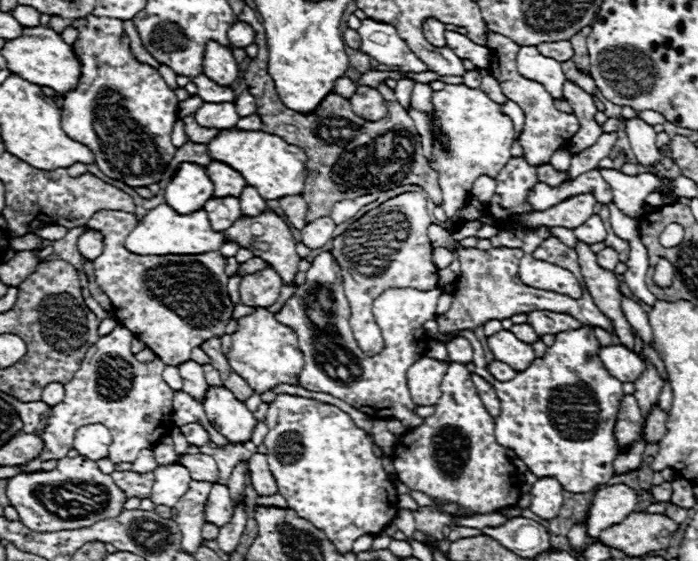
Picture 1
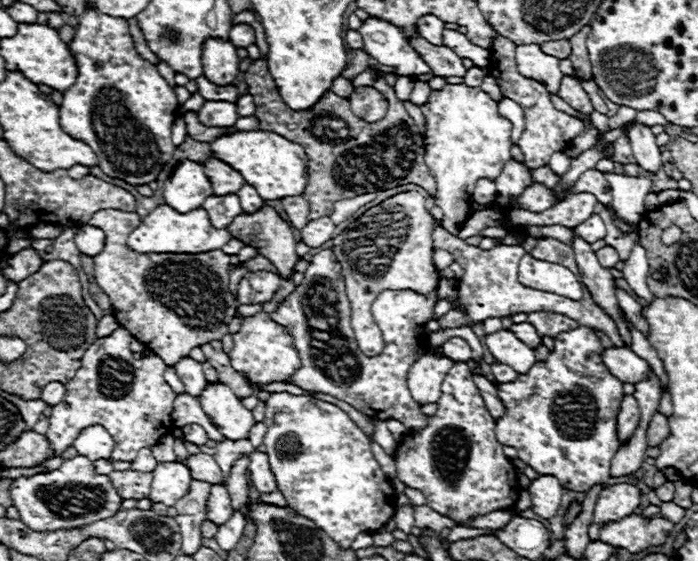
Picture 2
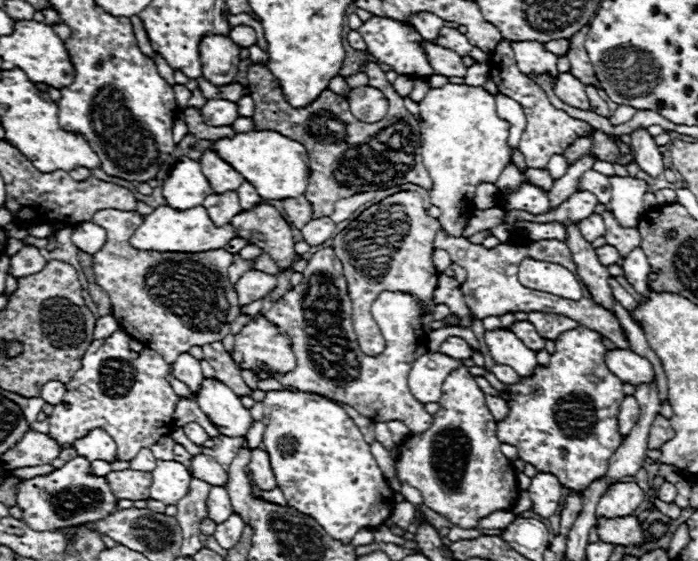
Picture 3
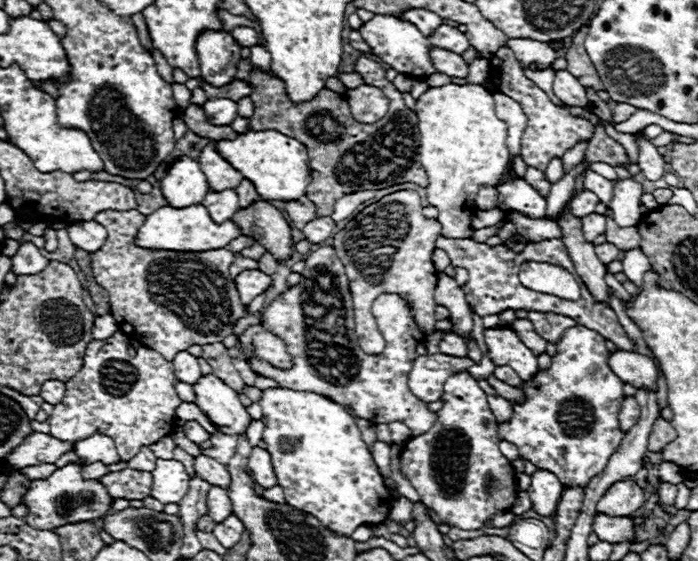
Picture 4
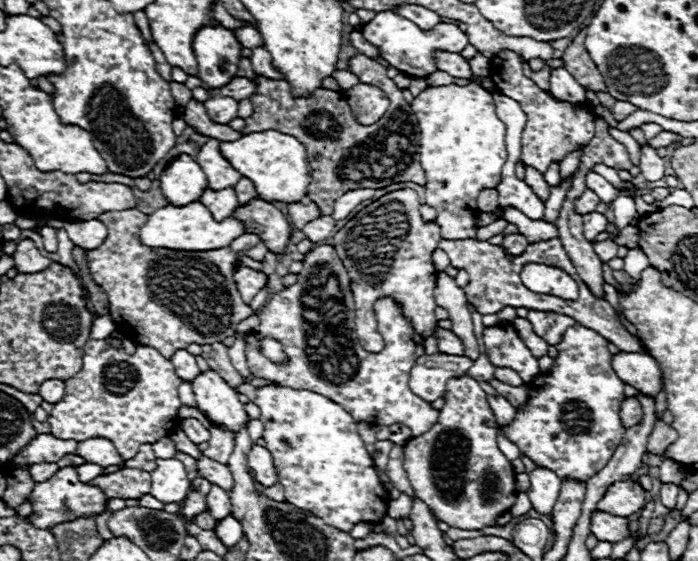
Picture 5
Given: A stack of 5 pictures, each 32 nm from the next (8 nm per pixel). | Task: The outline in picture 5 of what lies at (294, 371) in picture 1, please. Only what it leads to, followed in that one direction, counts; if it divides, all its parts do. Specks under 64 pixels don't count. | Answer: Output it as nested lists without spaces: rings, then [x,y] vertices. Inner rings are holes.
[[[270,338],[262,340],[262,352],[266,356],[270,356],[270,360],[286,360],[286,354],[282,352],[282,348],[276,340],[270,340]]]

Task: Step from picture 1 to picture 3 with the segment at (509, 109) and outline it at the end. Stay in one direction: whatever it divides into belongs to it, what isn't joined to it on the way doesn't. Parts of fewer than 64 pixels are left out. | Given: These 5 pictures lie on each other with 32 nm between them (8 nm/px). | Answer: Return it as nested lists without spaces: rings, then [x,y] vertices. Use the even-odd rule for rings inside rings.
[[[496,94],[494,98],[496,98],[496,114],[510,124],[508,146],[514,150],[518,148],[524,126],[526,126],[524,112],[520,110],[520,106],[512,98],[506,98],[504,94]]]

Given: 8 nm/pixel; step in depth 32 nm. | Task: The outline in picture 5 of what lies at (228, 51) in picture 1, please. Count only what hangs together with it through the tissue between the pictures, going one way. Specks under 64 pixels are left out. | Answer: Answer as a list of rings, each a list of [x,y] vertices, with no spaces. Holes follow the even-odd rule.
[[[218,26],[200,28],[194,34],[194,56],[198,58],[198,78],[208,88],[222,88],[238,70],[242,44],[234,30]]]

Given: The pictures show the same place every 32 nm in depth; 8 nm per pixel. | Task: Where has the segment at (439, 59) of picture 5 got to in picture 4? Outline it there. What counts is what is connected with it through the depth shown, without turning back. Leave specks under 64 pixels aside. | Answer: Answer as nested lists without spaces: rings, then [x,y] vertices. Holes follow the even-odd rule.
[[[434,48],[430,52],[430,58],[434,60],[434,68],[438,72],[444,72],[452,78],[466,78],[468,76],[468,64],[464,62],[464,58],[460,54],[454,54],[454,52],[448,52],[448,50],[442,50],[442,48]]]

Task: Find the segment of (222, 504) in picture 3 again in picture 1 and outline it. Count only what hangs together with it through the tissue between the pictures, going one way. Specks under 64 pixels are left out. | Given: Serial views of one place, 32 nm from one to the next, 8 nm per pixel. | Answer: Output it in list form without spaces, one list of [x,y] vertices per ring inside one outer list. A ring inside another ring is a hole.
[[[214,484],[206,502],[206,522],[216,524],[218,528],[228,524],[228,520],[232,518],[232,498],[230,492],[224,484]]]

